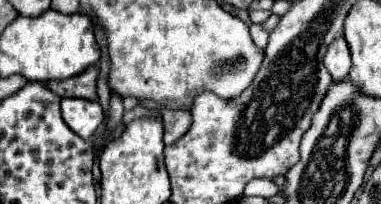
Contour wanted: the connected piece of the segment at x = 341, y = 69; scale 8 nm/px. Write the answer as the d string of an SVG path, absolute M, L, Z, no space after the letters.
M344 37L334 39L334 43L328 47L326 57L324 57L324 65L330 71L334 81L342 81L348 77L352 61L350 61L350 49L348 49L348 43Z

